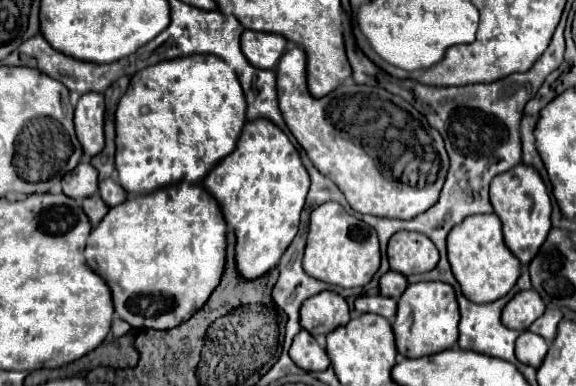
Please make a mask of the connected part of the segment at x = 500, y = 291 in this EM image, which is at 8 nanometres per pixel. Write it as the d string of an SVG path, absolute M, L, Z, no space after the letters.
M471 215L455 225L447 235L447 257L455 279L461 283L463 295L477 303L489 303L505 297L521 275L521 261L503 241L501 219L491 215Z

